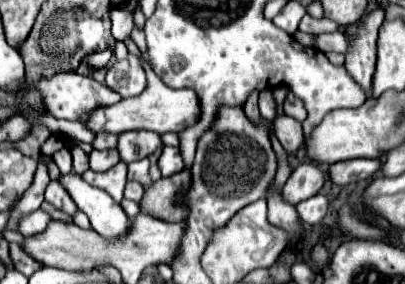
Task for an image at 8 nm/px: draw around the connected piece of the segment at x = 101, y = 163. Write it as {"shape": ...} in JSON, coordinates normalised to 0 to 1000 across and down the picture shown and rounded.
{"shape":[[[272,525],[272,532],[222,532],[217,546],[217,581],[227,602],[267,602],[272,588],[281,588],[291,574],[291,532]]]}

